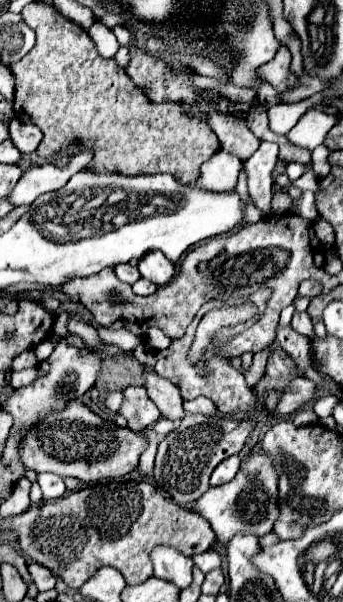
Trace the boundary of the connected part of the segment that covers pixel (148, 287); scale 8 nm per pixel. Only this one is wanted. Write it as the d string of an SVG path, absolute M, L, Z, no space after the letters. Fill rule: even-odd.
M139 279L135 285L133 285L133 291L135 295L153 295L157 291L157 285L147 281L147 279Z

